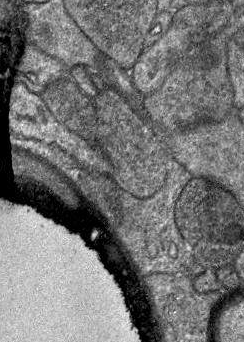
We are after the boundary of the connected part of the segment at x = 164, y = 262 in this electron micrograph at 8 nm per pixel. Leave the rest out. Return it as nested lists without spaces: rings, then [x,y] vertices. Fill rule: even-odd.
[[[167,153],[167,176],[163,186],[152,196],[138,198],[118,188],[118,225],[114,232],[127,248],[140,276],[152,273],[187,273],[194,256],[175,221],[175,205],[185,185],[193,176],[170,153]]]

